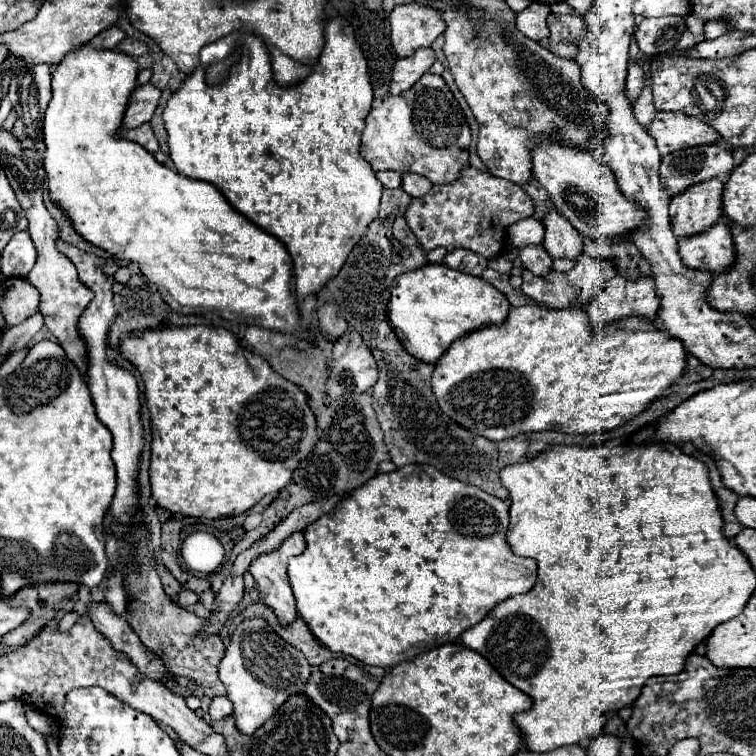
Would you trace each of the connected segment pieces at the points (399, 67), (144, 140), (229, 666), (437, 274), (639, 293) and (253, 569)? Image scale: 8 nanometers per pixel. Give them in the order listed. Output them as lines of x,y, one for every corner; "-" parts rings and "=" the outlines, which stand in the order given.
430,47
418,49
414,55
398,59
394,63
394,73
390,81
390,95
398,95
406,89
410,89
436,61
434,51
=
148,123
142,125
142,127
136,127
136,129
118,129
118,135
122,139
130,139
130,141
142,145
148,153
152,153
156,157
158,163
166,163
166,155
160,151
158,139
154,137
154,131
152,131
152,127
=
262,617
244,619
236,627
230,645
224,649
222,661
218,663
218,677
228,691
228,699
234,703
236,727
246,735
252,735
270,715
274,715
290,695
300,693
306,687
310,673
312,667
302,651
276,635
=
428,263
396,279
388,303
388,321
410,355
424,363
436,363
456,339
474,329
502,323
508,311
510,303
506,295
486,279
460,273
444,263
=
622,275
606,281
604,289
590,301
588,315
592,321
594,331
602,331
610,321
628,317
628,315
642,315
654,319
660,305
660,297
656,295
652,277
640,275
634,281
628,281
=
294,531
282,541
282,547
262,553
250,565
250,573
258,583
258,591
266,597
266,605
274,609
280,623
292,623
298,615
286,567
288,559
300,555
304,547
304,531

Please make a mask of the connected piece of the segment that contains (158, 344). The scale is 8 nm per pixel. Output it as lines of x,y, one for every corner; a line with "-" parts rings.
222,327
148,329
142,335
122,339
120,353
136,365
144,379
152,423
150,487
154,501
170,513
206,519
240,515
262,497
276,495
290,485
294,469
318,443
308,395
278,375
266,359
240,347
236,337

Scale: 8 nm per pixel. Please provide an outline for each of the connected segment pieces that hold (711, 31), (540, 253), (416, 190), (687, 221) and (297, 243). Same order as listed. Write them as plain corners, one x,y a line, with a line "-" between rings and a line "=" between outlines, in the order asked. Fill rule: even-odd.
710,21
710,23
704,25
704,37
706,37
706,41
712,41
712,39
724,35
726,31
728,31
728,25
722,23
722,21
=
524,245
518,249
518,255
524,267
528,271
534,271
534,275
546,275
546,271
552,267
552,259
542,245
=
406,173
406,175
402,175
402,189
412,197
422,197
432,189
432,183
422,175
=
718,177
690,185
670,201
670,223
676,237
706,231
722,217
722,183
=
332,15
324,23
324,47
310,75
296,85
278,85
274,81
270,51
256,33
234,31
200,51
200,65
172,93
164,123
168,131
170,159
178,173
212,183
222,191
230,205
260,229
278,237
294,261
298,303
308,293
318,293
332,279
346,255
362,237
368,223
378,215
382,183
370,163
358,153
366,115
372,107
374,89
368,63
356,41
354,29
344,15
-
236,55
226,79
218,85
206,83
206,69

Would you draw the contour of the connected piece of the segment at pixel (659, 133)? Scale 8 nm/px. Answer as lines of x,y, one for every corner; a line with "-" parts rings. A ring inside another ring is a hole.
656,111
646,131
656,139
660,155
692,145
706,145
720,137
718,131
702,123
700,119
688,117
684,113
666,113
666,111

